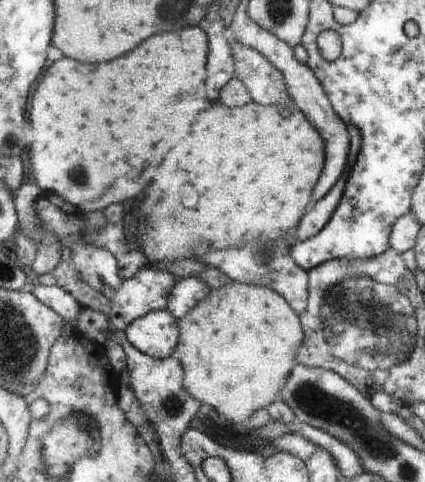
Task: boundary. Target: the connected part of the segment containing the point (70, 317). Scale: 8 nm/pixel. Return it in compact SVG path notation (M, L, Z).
M58 285L36 286L31 292L42 304L49 306L59 314L66 324L75 325L83 306L69 293Z

